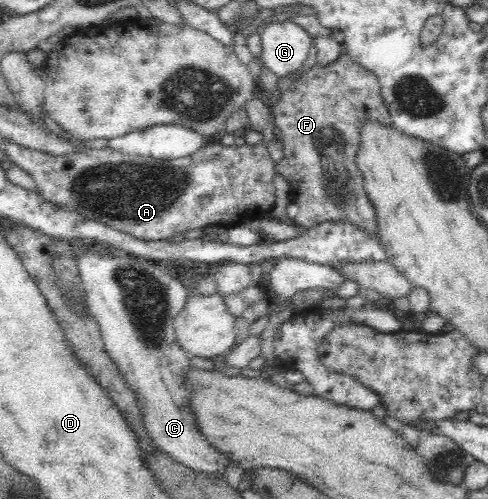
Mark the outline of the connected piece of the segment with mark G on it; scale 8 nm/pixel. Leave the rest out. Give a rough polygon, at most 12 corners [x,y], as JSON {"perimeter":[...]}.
{"perimeter":[[287,19],[266,26],[261,59],[278,78],[300,71],[313,40]]}

